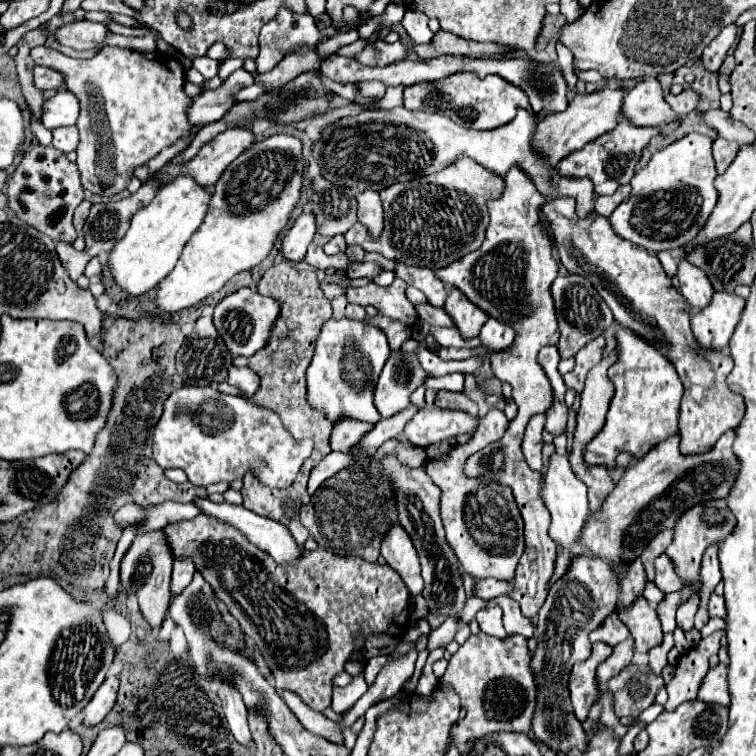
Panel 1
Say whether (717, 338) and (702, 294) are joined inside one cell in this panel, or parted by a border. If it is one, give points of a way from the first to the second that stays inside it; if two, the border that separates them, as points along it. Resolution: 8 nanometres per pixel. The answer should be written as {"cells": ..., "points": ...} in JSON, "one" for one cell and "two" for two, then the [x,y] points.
{"cells":"two","points":[[691,312],[696,313],[706,308],[706,306],[708,306],[708,304],[710,304],[710,302],[712,301],[715,292]]}

